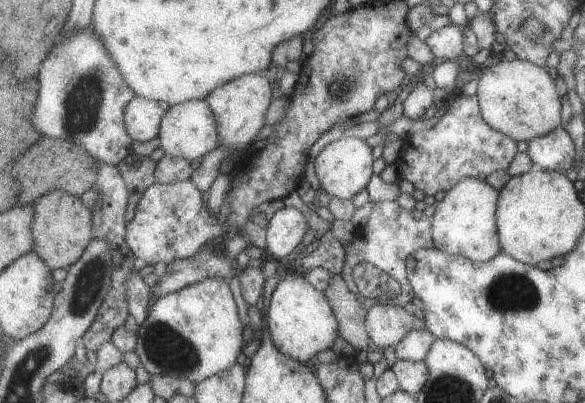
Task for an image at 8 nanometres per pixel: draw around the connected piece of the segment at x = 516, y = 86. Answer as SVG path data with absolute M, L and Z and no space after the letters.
M520 59L504 60L490 68L481 68L482 77L479 78L477 98L479 100L481 117L494 128L494 130L510 136L516 142L525 140L532 142L534 138L539 136L546 136L552 130L562 128L560 103L561 96L559 96L556 88L556 82L548 73L547 68L538 66L537 64L526 62Z

